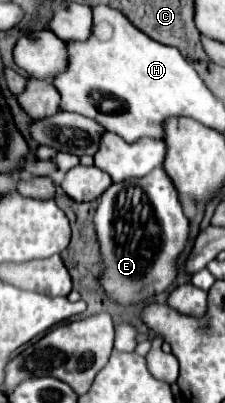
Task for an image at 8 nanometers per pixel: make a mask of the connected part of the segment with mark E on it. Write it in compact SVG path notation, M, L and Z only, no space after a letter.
M158 166L142 178L112 184L98 200L94 224L106 266L100 282L116 302L136 304L172 284L176 258L188 238L188 220L164 168Z

